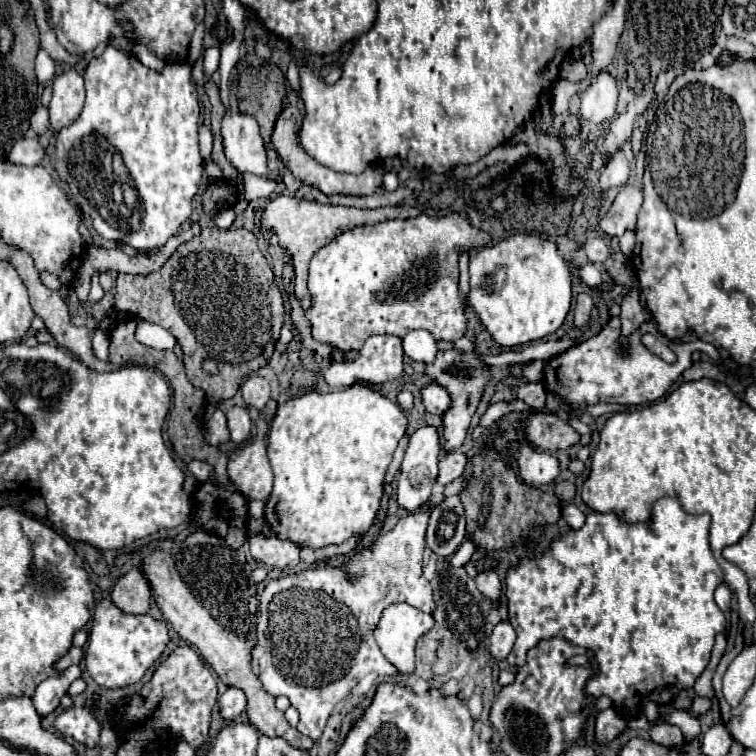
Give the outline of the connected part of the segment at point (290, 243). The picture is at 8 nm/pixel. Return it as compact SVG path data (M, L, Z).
M280 194L274 200L270 200L262 212L262 224L278 234L280 246L288 250L290 260L294 264L296 272L296 298L300 300L302 308L308 310L312 306L312 298L306 286L308 278L308 264L310 258L326 246L326 242L332 242L338 234L352 230L356 226L366 226L366 224L378 224L394 218L412 218L418 216L420 210L414 206L388 206L388 208L374 208L374 210L358 210L358 208L344 208L344 206L332 206L332 204L320 204L316 200L306 200L306 198L296 198L296 196L286 196Z

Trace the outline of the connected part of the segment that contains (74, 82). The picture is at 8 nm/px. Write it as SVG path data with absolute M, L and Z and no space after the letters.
M70 68L54 78L54 94L48 106L50 112L50 128L52 132L60 132L62 128L70 126L82 114L84 106L84 80L82 76Z

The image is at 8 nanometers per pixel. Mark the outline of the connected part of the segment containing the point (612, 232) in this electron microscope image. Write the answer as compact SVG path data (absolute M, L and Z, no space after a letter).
M622 186L616 200L612 202L612 208L608 212L608 216L602 218L600 228L608 234L608 236L622 236L626 230L634 230L636 228L636 216L638 210L642 206L642 188L636 186Z

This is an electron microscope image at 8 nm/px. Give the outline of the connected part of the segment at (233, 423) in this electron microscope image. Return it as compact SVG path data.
M234 406L226 416L228 416L228 430L230 430L232 442L234 442L234 444L242 444L242 442L248 438L250 428L252 428L248 410Z

